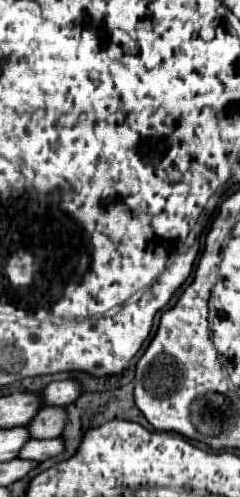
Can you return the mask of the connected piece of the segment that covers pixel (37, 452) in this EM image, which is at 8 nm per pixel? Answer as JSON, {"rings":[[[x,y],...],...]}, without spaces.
{"rings":[[[52,438],[52,440],[28,440],[18,458],[24,458],[24,460],[34,460],[34,462],[44,462],[48,460],[50,456],[56,456],[60,454],[64,448],[64,442],[60,442],[58,438]]]}

